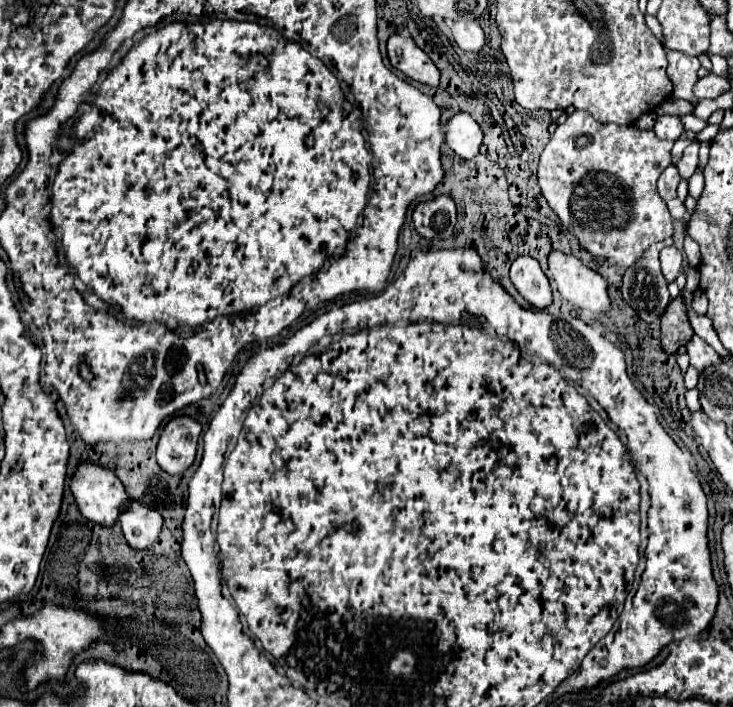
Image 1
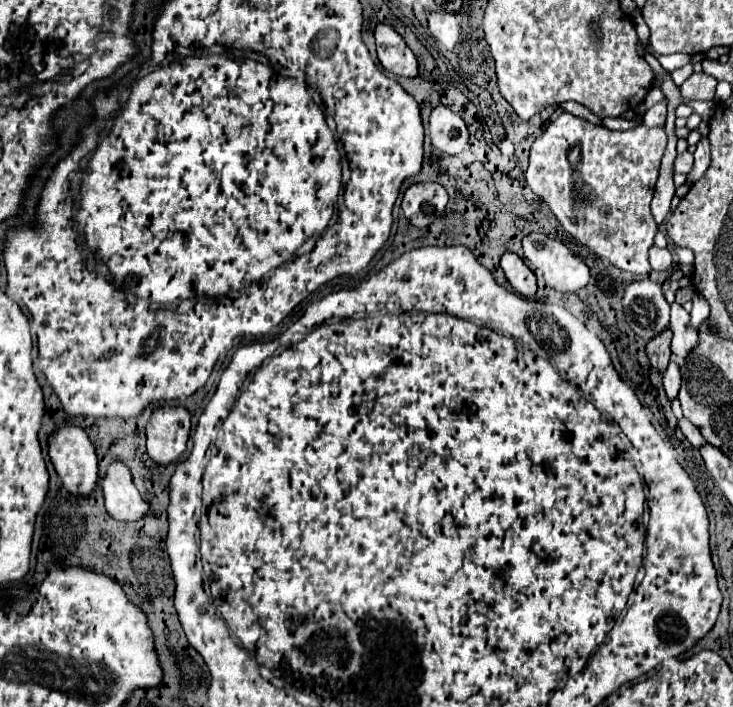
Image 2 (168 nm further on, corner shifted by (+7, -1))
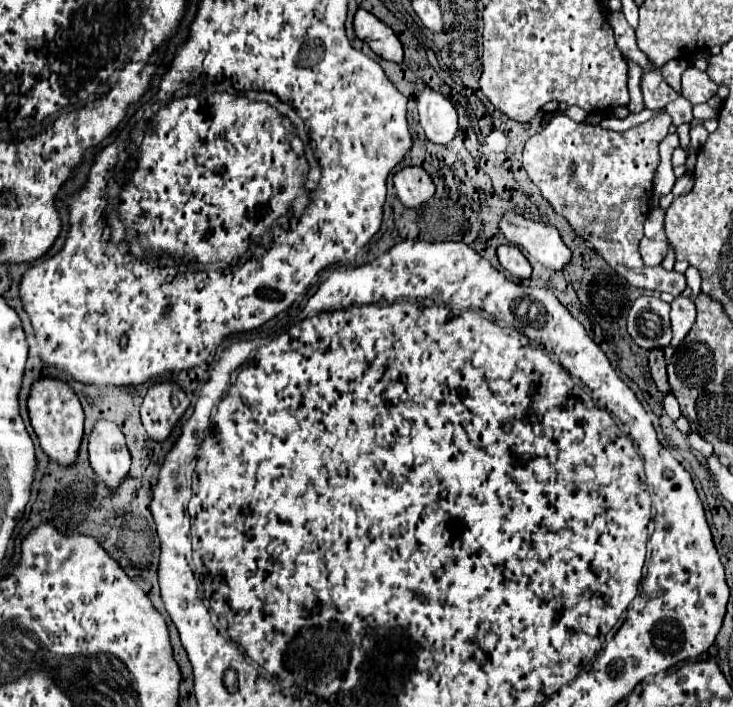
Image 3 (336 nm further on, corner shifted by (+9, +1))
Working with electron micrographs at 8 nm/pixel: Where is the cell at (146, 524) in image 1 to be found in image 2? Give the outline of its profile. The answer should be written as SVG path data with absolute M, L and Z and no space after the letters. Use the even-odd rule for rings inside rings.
M122 462L108 466L106 476L100 482L106 510L118 522L138 522L144 520L150 512L150 504L140 496L132 484L132 474Z

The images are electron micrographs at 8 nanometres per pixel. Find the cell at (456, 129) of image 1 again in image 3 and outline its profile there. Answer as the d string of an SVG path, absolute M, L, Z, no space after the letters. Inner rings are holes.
M424 88L418 94L418 116L426 138L434 144L448 144L458 132L456 108L440 92Z

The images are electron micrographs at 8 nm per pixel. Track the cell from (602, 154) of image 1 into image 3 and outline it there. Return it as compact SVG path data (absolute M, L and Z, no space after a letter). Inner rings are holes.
M664 108L658 110L656 116L652 116L648 122L630 128L626 132L614 132L614 130L604 130L596 124L584 124L584 122L574 122L564 114L558 114L552 118L552 122L532 136L526 146L524 146L524 170L528 178L540 188L542 196L550 202L550 206L564 216L574 232L582 236L586 242L592 244L592 248L610 264L612 270L616 270L622 278L626 278L628 284L636 288L644 288L650 292L670 292L672 296L680 296L682 290L686 288L684 274L678 272L668 272L662 266L648 268L644 266L638 244L644 236L642 232L642 218L648 212L648 200L652 194L652 180L654 172L660 164L658 156L658 144L660 140L668 134L668 128L672 124L672 118Z

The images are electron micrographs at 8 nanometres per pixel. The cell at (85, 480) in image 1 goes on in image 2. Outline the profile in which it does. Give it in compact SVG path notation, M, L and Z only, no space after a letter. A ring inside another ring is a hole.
M60 428L50 436L50 460L70 494L94 494L100 482L94 444L82 428Z

